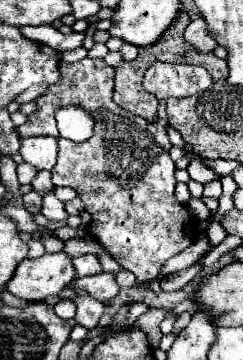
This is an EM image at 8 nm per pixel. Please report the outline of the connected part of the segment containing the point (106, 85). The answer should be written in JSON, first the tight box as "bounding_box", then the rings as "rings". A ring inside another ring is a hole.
{"bounding_box":[17,58,213,282],"rings":[[[83,58],[81,62],[69,64],[69,62],[61,62],[59,64],[61,70],[61,84],[53,84],[45,90],[45,94],[41,94],[35,100],[37,110],[33,114],[29,114],[27,122],[23,126],[17,128],[19,138],[29,138],[29,136],[55,136],[57,144],[59,144],[59,156],[57,156],[57,164],[51,170],[53,174],[53,184],[55,186],[71,186],[77,190],[79,198],[85,204],[85,210],[91,214],[91,226],[89,226],[89,234],[93,238],[97,238],[107,250],[109,254],[129,272],[133,272],[137,276],[139,282],[149,282],[149,280],[157,280],[161,268],[165,266],[165,262],[169,258],[173,258],[175,254],[179,254],[183,248],[187,248],[195,236],[197,236],[197,228],[195,228],[195,218],[191,218],[191,214],[185,210],[183,204],[177,202],[173,190],[175,190],[175,164],[169,158],[169,134],[167,134],[167,126],[169,126],[169,118],[167,117],[166,104],[167,98],[185,98],[185,96],[197,96],[199,92],[211,88],[213,80],[211,74],[201,68],[201,66],[191,66],[191,64],[167,64],[167,62],[153,62],[147,72],[145,72],[142,85],[147,92],[155,94],[159,106],[157,122],[147,122],[131,112],[125,112],[121,106],[117,106],[111,100],[111,92],[113,92],[113,80],[115,80],[115,68],[107,66],[103,58]],[[63,106],[79,106],[83,110],[91,110],[91,118],[95,120],[95,128],[93,128],[93,136],[85,142],[71,142],[65,140],[57,134],[57,124],[55,124],[55,112]]]}

